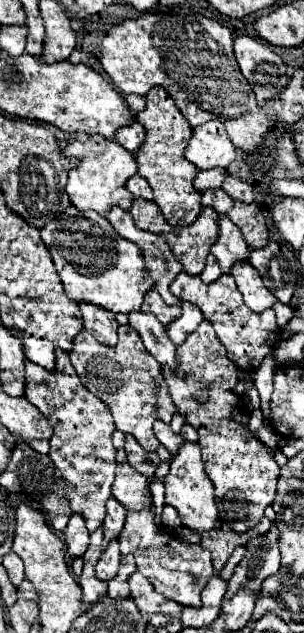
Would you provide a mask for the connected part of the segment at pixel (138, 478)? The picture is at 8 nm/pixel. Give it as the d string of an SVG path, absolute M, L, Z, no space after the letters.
M125 449L117 451L117 475L111 489L111 495L127 509L145 509L151 507L151 493L149 493L149 479L141 473L135 473L127 463Z

